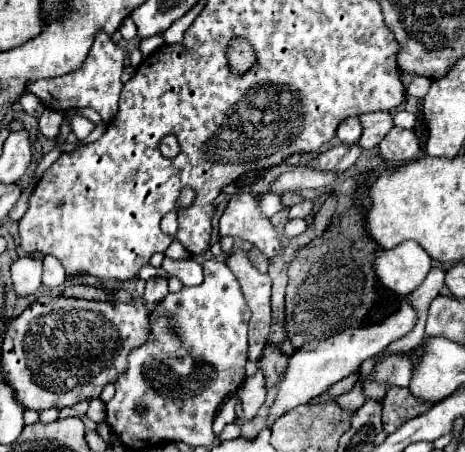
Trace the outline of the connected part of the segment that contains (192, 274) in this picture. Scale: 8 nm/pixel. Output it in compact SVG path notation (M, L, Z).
M164 258L162 268L168 272L168 278L178 278L184 286L198 286L204 278L202 266L194 258L186 258L186 260Z

